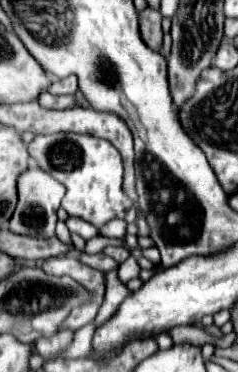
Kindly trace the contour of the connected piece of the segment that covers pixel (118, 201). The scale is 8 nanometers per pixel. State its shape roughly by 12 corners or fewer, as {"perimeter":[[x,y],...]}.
{"perimeter":[[39,134],[29,154],[97,230],[135,222],[121,154],[107,140]]}

